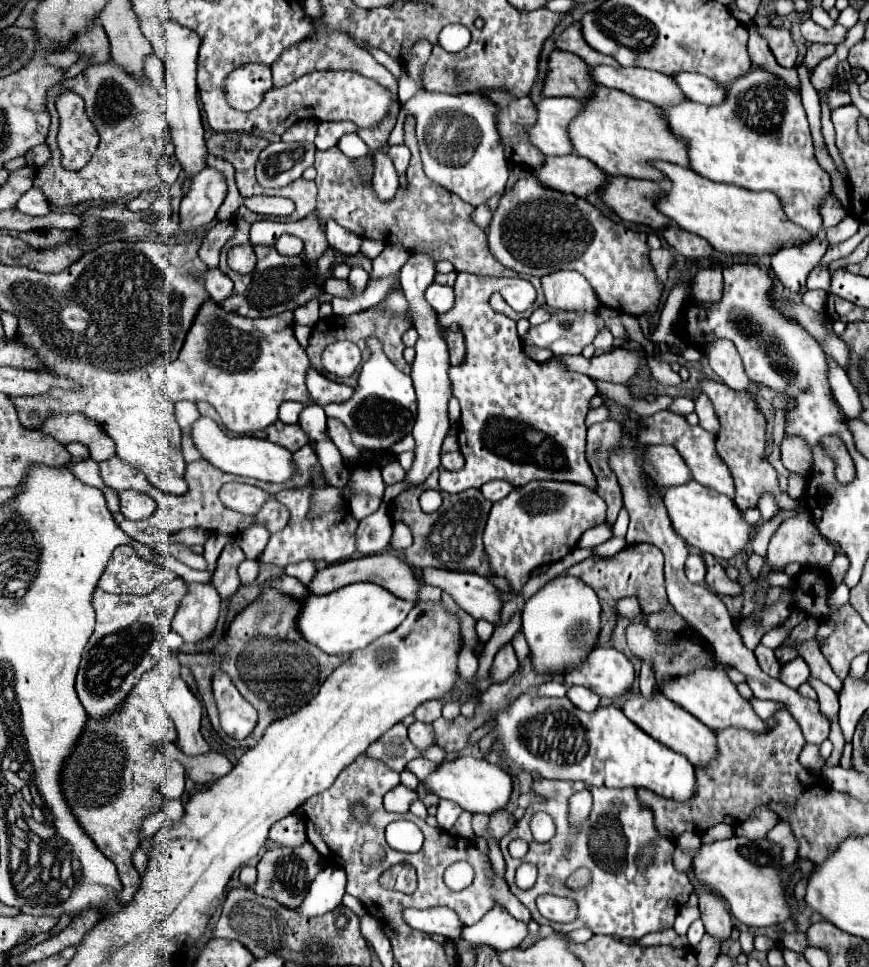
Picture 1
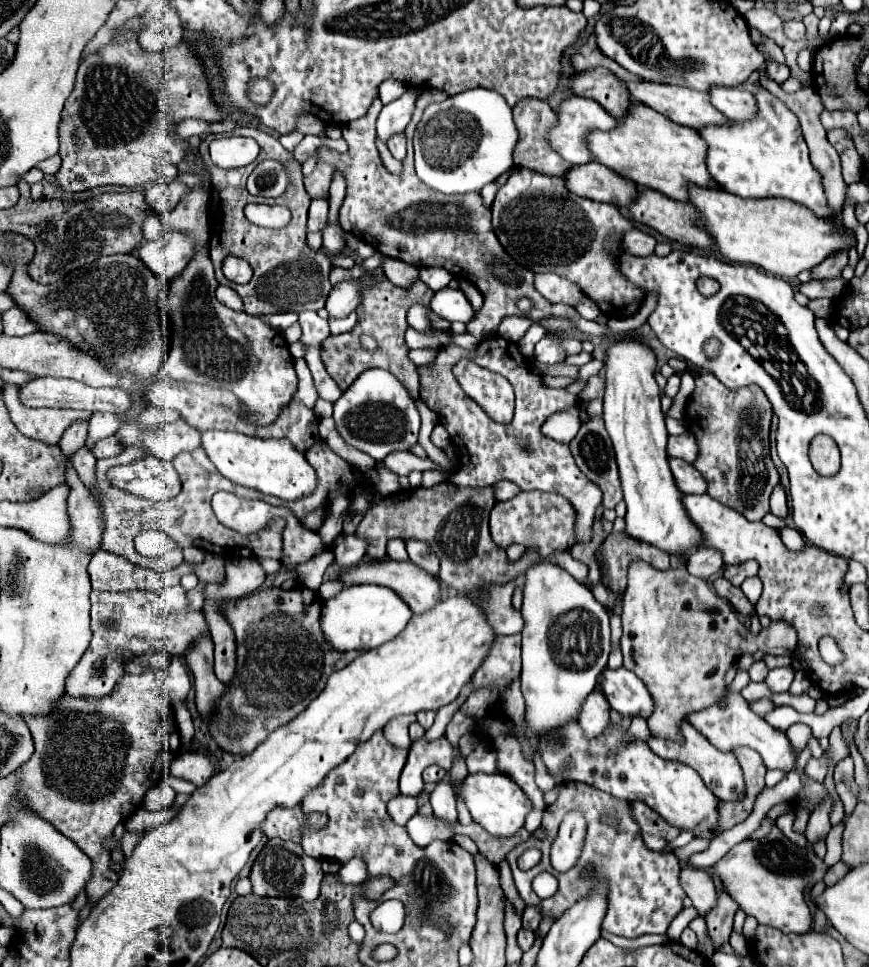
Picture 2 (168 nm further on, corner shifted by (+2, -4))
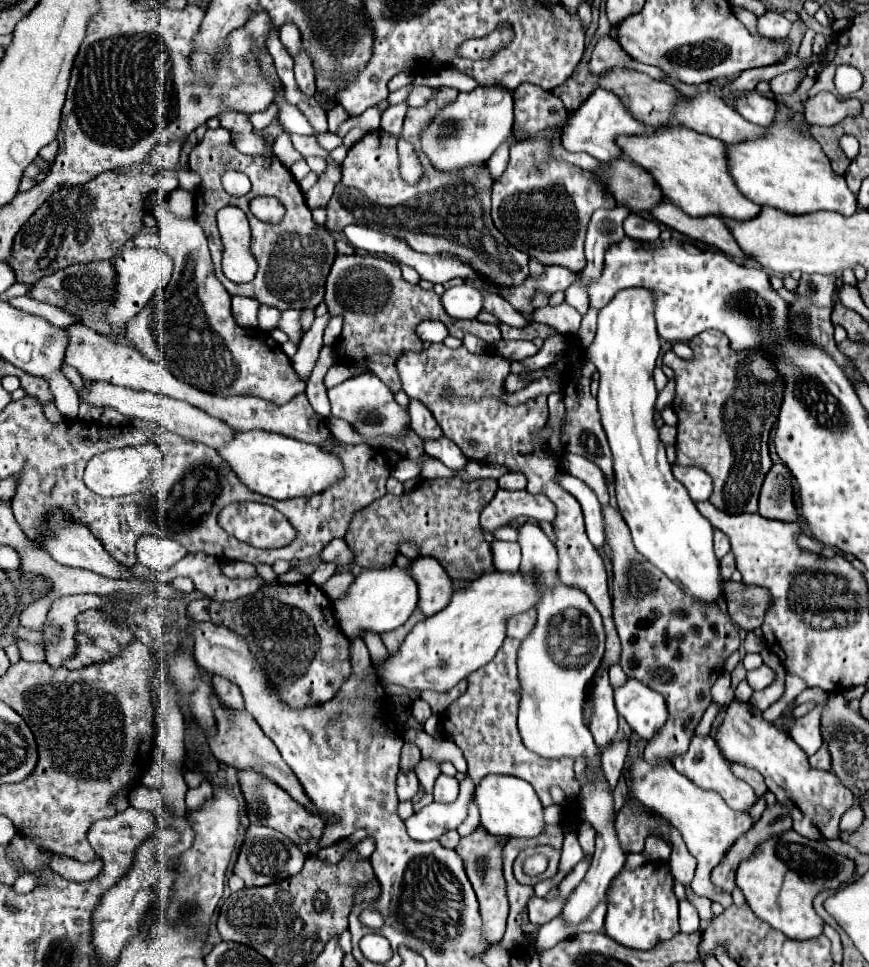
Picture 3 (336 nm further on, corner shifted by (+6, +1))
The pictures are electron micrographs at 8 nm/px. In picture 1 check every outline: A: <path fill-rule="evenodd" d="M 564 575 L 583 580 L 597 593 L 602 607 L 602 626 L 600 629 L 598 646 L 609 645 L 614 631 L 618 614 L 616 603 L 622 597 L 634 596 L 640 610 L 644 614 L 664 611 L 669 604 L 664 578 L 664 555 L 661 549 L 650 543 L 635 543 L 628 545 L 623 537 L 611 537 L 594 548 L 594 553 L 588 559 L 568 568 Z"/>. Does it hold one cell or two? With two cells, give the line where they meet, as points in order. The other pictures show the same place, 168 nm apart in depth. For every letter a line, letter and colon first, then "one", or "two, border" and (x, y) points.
A: two, border (627, 546), (610, 556), (593, 555)

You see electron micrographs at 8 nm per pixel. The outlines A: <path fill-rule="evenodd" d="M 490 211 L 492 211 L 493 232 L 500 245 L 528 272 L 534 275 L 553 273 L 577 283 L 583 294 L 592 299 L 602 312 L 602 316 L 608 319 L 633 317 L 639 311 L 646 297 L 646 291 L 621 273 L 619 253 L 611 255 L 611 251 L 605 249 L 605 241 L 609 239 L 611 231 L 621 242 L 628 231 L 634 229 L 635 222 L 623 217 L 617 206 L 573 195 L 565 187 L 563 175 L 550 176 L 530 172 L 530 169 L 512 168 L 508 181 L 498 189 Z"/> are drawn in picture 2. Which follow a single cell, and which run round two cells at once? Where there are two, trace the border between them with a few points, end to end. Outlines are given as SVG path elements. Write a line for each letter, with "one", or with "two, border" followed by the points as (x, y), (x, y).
A: one

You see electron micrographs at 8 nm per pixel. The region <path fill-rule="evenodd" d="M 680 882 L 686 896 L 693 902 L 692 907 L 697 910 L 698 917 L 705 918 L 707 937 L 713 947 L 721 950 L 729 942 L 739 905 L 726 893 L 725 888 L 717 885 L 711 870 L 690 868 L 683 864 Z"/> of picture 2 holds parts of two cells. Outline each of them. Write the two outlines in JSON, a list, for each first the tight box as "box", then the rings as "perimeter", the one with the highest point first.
[{"box":[680,864,720,918],"perimeter":[[[683,864],[680,882],[686,896],[693,902],[692,907],[697,910],[698,917],[706,918],[716,908],[720,888],[711,870],[690,868]]]},{"box":[705,888,739,950],"perimeter":[[[725,888],[718,890],[718,903],[712,912],[705,918],[707,922],[707,937],[713,943],[715,950],[721,948],[729,942],[729,936],[734,929],[734,918],[739,905],[726,893]]]}]

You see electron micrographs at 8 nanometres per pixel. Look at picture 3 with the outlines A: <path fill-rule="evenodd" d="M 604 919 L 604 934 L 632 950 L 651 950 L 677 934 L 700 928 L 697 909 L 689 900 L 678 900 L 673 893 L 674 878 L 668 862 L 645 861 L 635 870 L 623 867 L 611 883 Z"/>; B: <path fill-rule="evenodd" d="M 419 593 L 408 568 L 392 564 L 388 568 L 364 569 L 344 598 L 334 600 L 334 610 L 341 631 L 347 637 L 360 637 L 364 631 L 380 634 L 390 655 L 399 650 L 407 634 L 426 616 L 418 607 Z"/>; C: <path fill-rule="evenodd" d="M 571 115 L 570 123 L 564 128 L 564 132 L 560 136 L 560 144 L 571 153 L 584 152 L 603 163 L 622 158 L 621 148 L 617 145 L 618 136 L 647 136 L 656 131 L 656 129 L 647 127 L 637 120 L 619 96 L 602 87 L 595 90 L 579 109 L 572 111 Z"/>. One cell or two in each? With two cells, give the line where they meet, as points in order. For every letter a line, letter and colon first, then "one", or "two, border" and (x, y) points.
A: two, border (678, 900), (677, 920), (680, 932)
B: two, border (418, 607), (401, 625), (384, 631), (380, 635)
C: one

